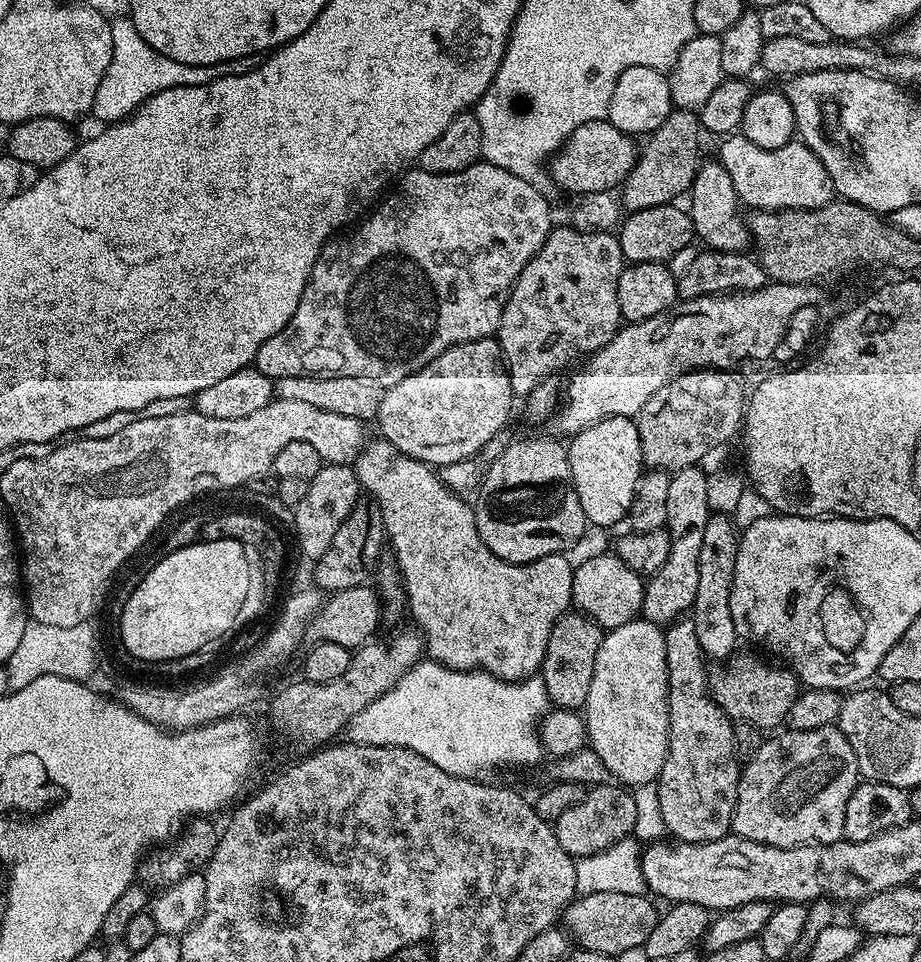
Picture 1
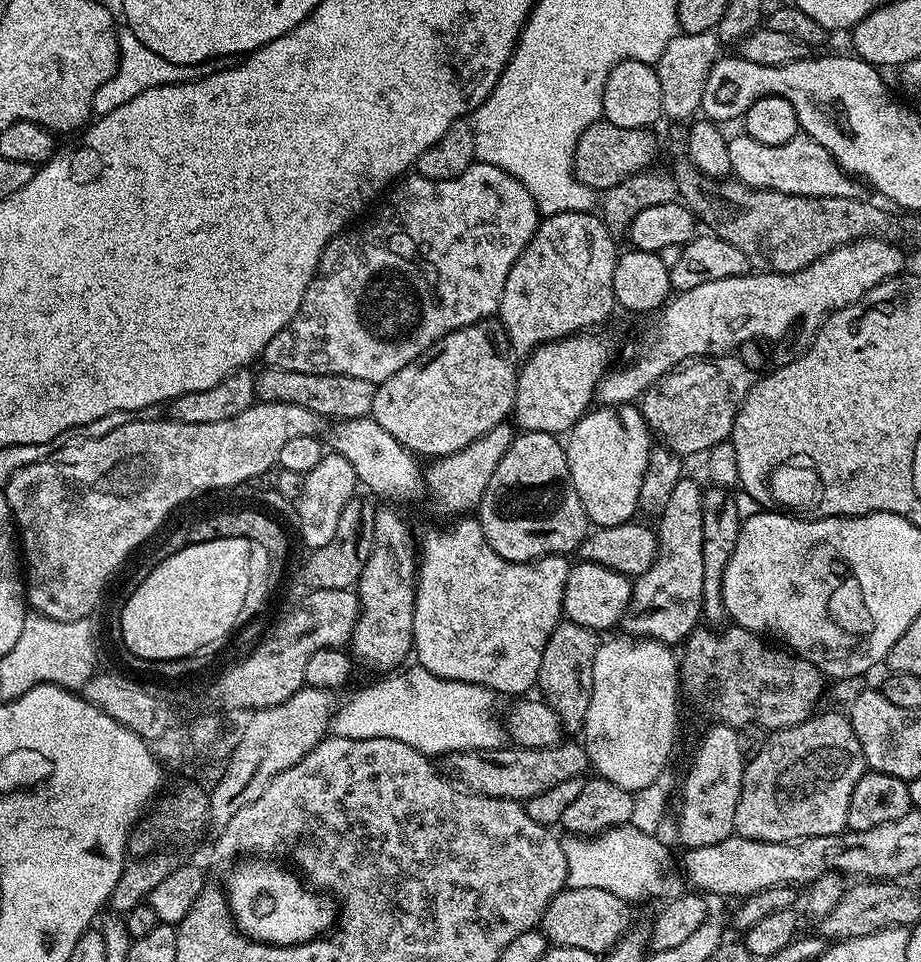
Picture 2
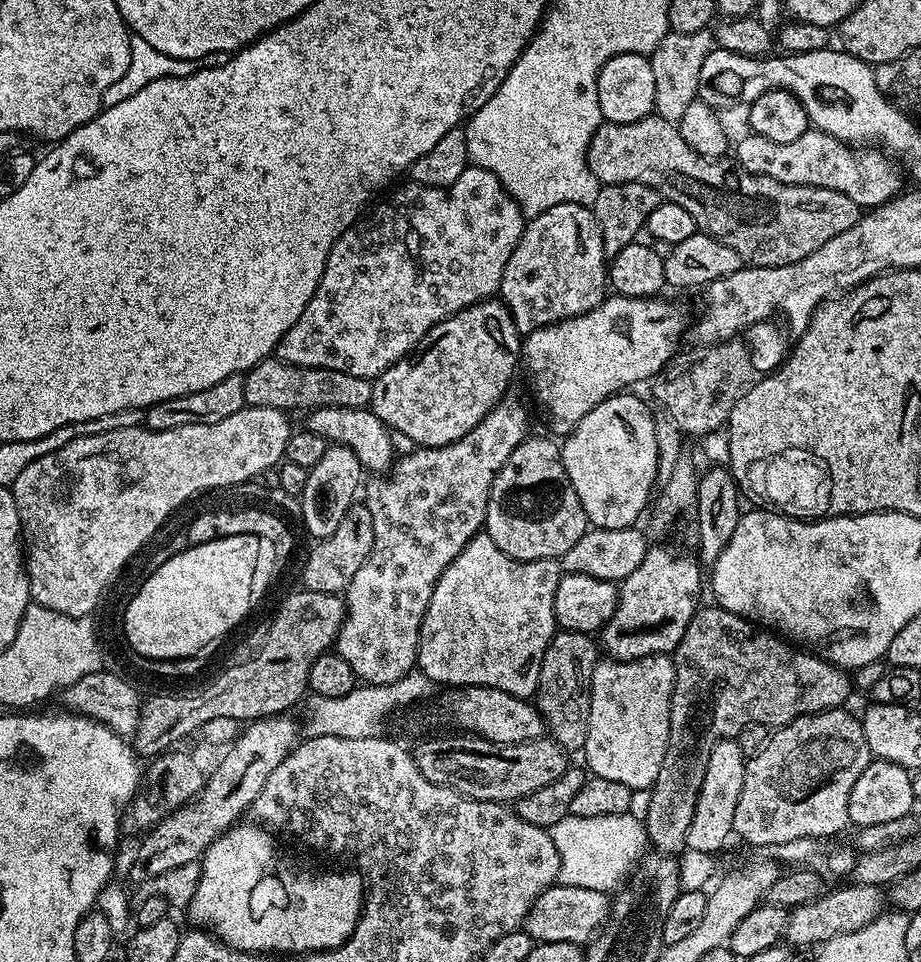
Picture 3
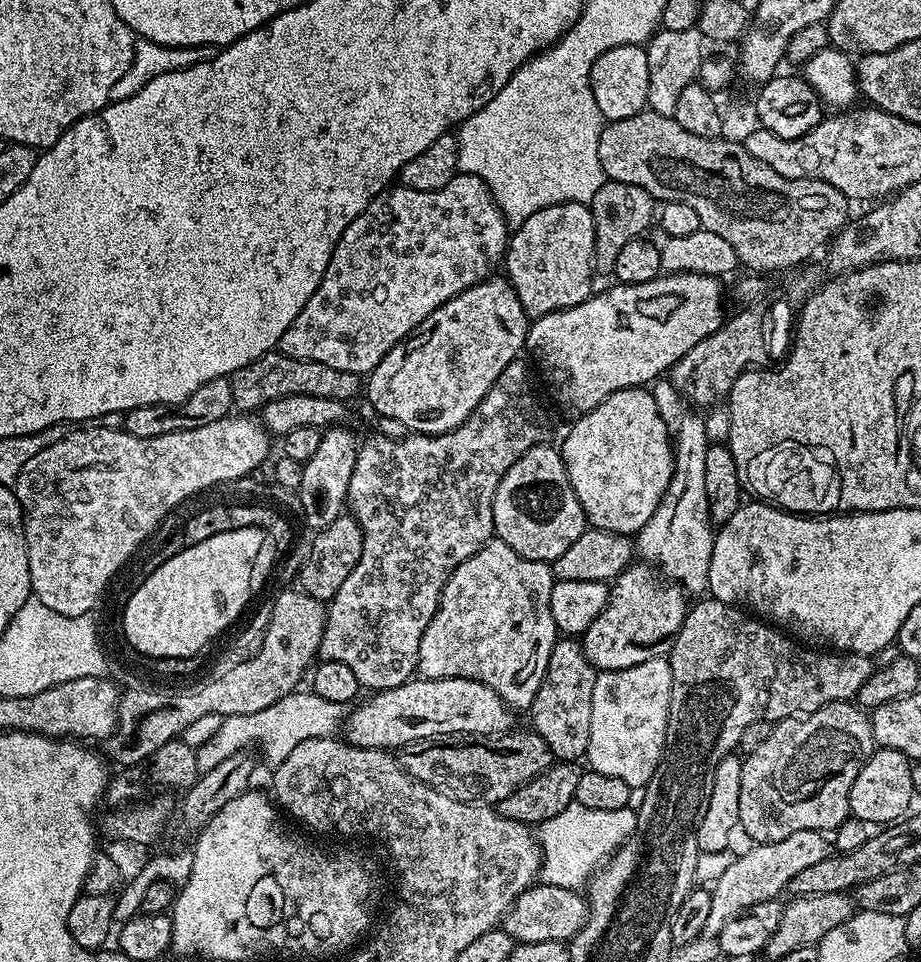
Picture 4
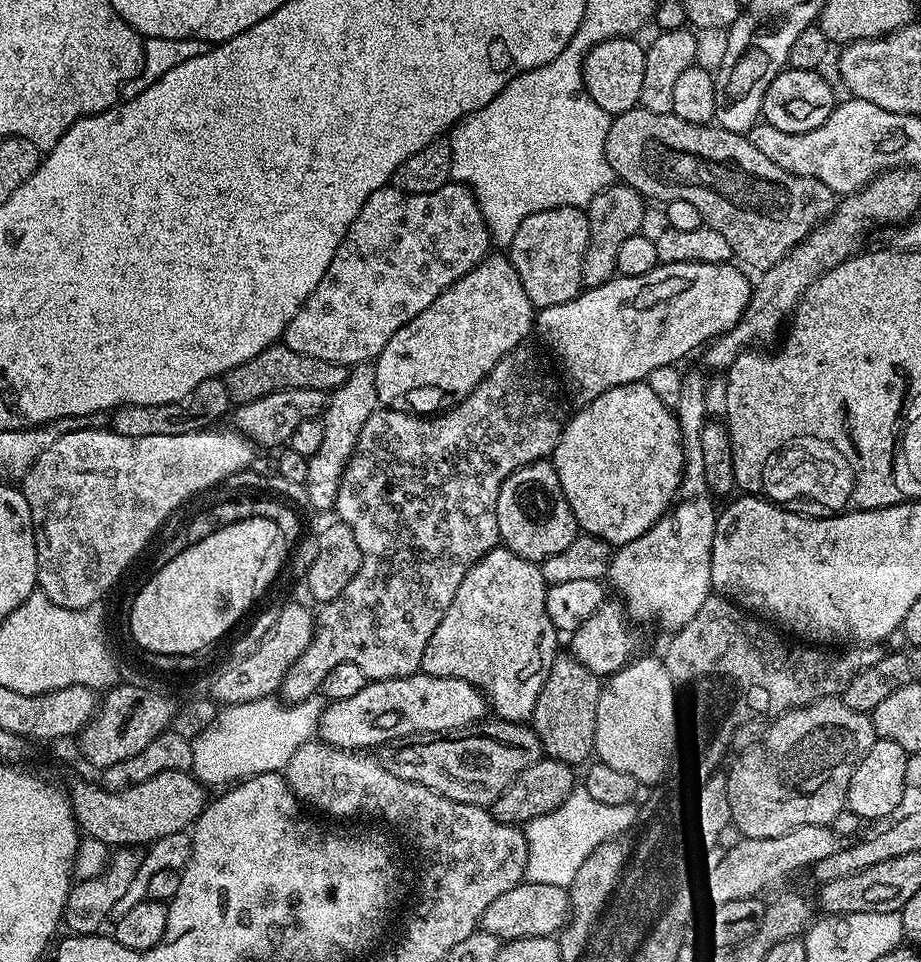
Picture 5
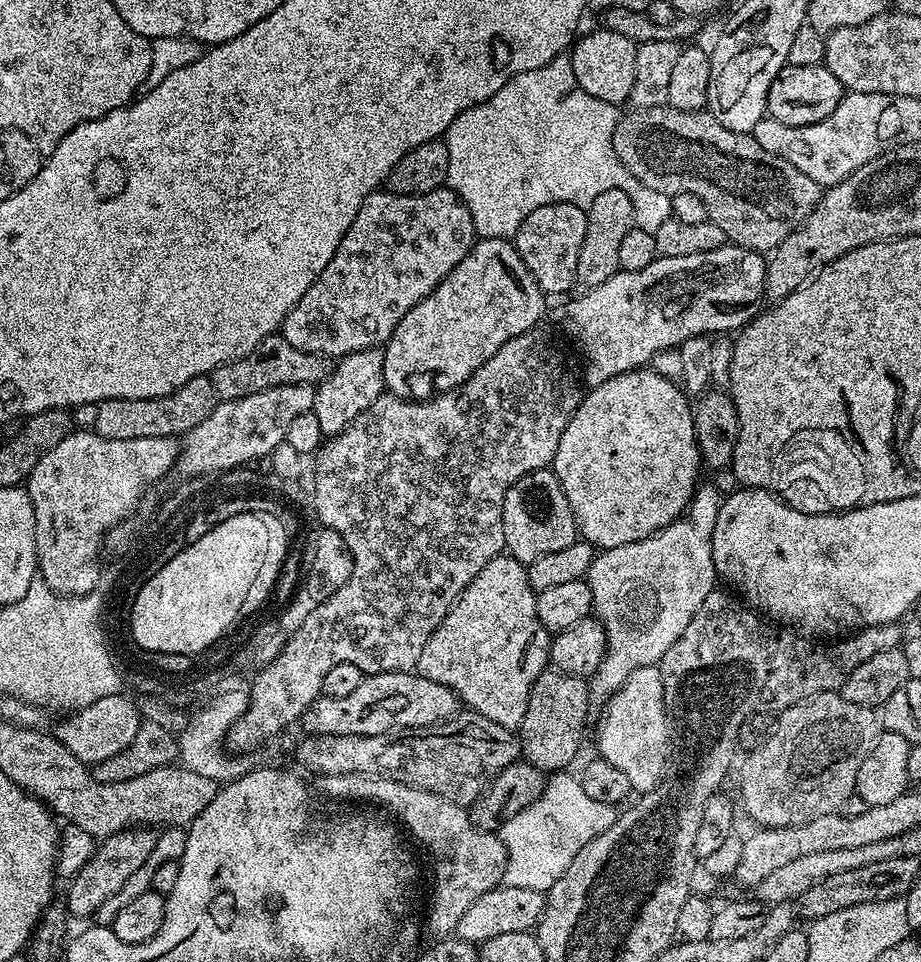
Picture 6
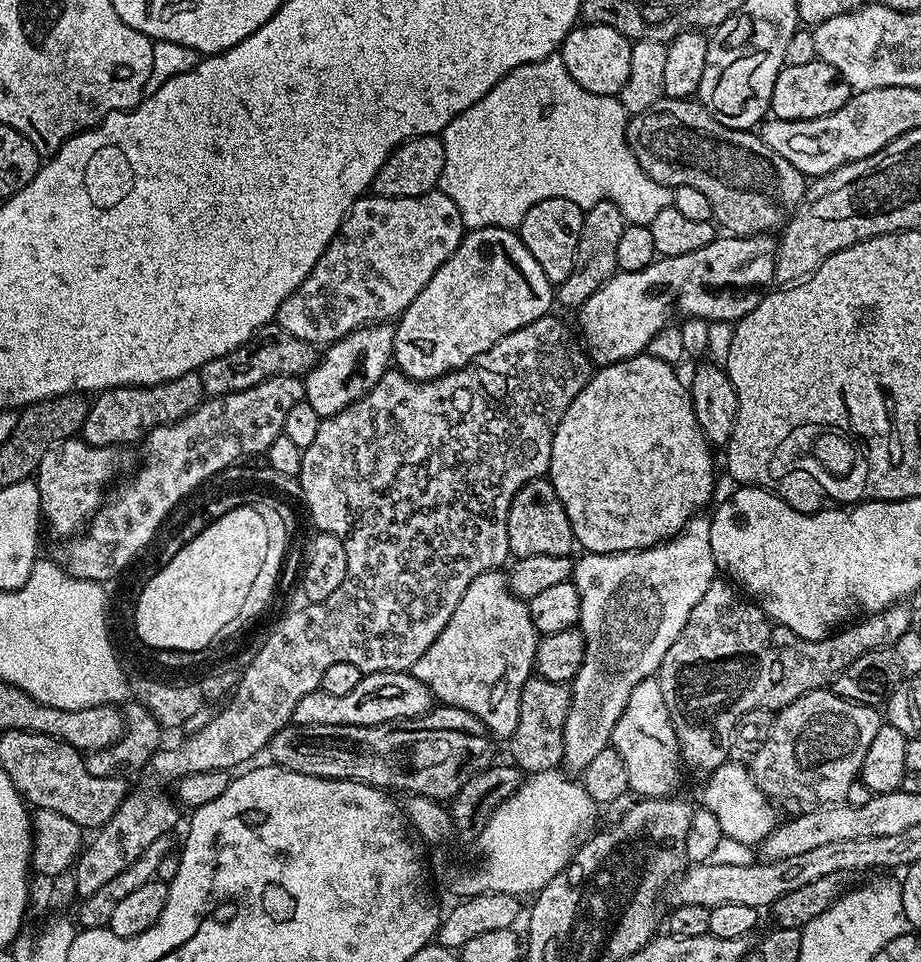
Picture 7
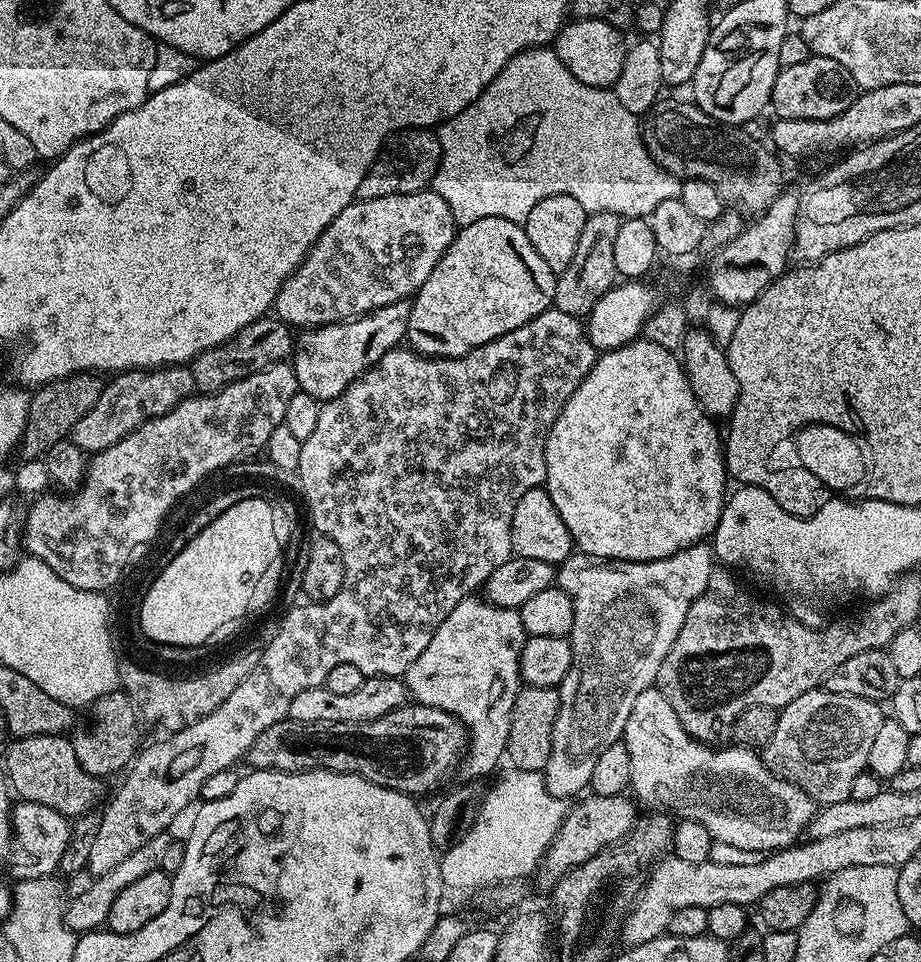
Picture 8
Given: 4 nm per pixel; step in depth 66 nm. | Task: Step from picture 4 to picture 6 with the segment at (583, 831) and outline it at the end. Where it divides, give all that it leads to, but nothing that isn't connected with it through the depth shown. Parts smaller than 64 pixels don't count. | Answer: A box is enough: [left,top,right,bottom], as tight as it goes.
[498,770,617,892]

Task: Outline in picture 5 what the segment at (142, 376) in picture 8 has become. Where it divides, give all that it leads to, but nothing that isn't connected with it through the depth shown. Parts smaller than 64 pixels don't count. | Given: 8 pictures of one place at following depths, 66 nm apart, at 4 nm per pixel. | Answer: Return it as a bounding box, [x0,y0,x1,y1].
[111,378,230,438]

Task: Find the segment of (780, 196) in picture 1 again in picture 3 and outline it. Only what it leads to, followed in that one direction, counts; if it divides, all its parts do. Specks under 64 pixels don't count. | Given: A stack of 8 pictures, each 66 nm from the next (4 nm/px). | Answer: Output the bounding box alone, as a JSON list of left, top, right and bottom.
[734,130,901,210]

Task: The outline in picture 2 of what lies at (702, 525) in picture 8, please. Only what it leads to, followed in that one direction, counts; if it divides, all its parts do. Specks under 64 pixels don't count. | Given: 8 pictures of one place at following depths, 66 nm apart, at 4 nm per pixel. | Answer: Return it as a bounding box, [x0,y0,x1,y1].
[566,403,654,528]

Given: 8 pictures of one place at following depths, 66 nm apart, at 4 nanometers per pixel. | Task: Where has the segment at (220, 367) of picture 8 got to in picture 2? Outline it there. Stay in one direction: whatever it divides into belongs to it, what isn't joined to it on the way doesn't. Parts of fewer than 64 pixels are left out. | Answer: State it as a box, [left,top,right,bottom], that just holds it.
[256,367,376,421]

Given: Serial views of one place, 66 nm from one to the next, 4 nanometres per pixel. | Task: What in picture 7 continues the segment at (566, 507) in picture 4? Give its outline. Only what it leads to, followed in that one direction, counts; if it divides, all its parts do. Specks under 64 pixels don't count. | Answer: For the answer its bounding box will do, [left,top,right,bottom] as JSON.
[508,478,574,558]

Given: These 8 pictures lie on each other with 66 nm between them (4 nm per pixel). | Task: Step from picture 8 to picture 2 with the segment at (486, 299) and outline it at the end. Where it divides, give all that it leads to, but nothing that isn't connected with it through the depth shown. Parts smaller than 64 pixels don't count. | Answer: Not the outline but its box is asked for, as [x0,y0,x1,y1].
[371,318,518,458]

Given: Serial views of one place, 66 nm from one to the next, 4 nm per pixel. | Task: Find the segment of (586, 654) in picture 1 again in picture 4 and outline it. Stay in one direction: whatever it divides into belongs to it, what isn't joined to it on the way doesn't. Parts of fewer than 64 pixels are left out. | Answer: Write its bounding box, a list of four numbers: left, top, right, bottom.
[530,638,597,762]

